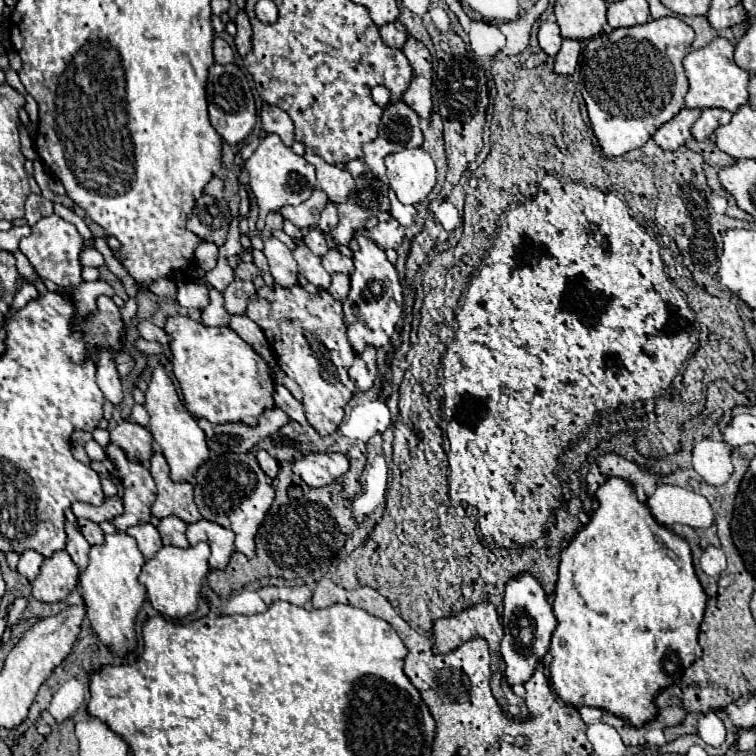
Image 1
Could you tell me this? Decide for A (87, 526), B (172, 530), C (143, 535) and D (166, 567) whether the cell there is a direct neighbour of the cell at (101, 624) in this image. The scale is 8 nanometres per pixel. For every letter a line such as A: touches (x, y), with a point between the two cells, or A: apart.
A: touches (100, 543)
B: apart
C: touches (136, 543)
D: touches (141, 582)

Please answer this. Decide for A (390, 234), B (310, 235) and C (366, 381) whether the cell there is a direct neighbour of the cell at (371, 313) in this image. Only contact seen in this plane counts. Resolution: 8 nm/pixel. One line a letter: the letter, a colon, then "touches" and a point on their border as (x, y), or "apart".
A: touches (372, 240)
B: apart
C: touches (366, 347)

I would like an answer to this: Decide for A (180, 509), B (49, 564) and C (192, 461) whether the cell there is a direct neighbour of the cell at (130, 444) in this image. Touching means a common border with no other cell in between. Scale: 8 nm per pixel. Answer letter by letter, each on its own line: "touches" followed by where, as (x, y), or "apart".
A: touches (150, 458)
B: apart
C: touches (152, 437)

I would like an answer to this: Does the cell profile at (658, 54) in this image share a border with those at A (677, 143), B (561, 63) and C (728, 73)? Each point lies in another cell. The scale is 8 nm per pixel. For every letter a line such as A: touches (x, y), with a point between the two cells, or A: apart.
A: touches (666, 121)
B: touches (578, 60)
C: touches (686, 76)

